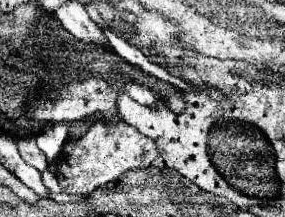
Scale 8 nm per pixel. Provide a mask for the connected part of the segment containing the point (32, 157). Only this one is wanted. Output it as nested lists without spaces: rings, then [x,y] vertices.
[[[35,136],[21,138],[21,140],[19,140],[19,154],[21,154],[21,158],[23,158],[23,160],[25,160],[29,166],[37,168],[39,172],[47,168],[45,154],[43,154],[43,152],[37,148],[37,144],[35,144]]]

